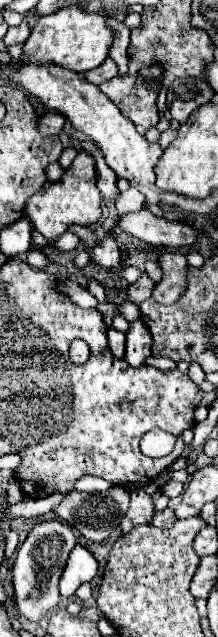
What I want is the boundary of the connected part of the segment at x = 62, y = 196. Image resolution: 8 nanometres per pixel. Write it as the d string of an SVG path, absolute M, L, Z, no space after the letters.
M79 150L71 168L61 176L63 180L53 182L45 192L37 192L27 200L25 214L31 220L33 228L41 232L49 242L55 242L71 224L91 226L101 216L101 192L95 186L95 160L87 152Z

